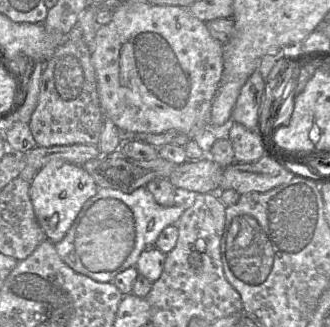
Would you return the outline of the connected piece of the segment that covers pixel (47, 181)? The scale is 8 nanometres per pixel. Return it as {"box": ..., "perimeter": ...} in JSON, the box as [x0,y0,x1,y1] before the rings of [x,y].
{"box":[29,160,98,243],"perimeter":[[[52,160],[38,170],[30,183],[29,196],[46,238],[52,243],[61,241],[85,202],[93,197],[98,189],[92,176],[81,165]]]}

